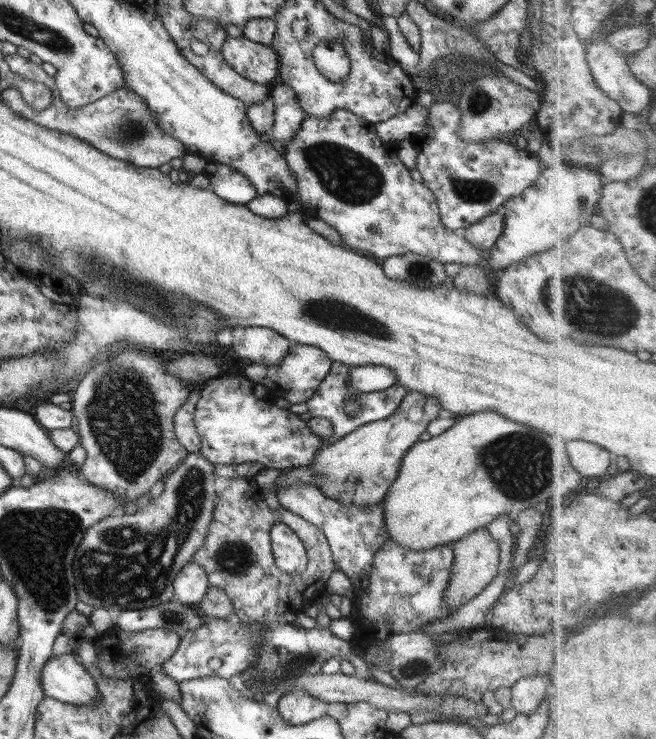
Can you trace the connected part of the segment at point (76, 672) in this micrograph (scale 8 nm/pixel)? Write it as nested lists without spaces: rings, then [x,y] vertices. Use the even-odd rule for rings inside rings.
[[[72,655],[52,656],[42,672],[46,697],[73,706],[93,708],[103,698],[94,677]]]

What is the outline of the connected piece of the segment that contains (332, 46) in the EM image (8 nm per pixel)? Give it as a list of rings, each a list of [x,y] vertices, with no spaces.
[[[326,40],[320,44],[320,47],[313,49],[312,56],[319,72],[332,82],[342,82],[350,73],[348,54],[340,42]]]

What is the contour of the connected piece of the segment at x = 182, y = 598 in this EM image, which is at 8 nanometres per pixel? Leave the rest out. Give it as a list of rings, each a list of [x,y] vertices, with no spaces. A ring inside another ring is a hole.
[[[191,559],[174,578],[173,600],[180,604],[199,604],[208,588],[209,580],[206,570]]]

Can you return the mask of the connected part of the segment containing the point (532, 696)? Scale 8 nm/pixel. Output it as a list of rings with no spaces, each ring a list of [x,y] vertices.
[[[549,674],[520,678],[511,689],[511,705],[517,714],[530,714],[545,700],[549,690]]]

